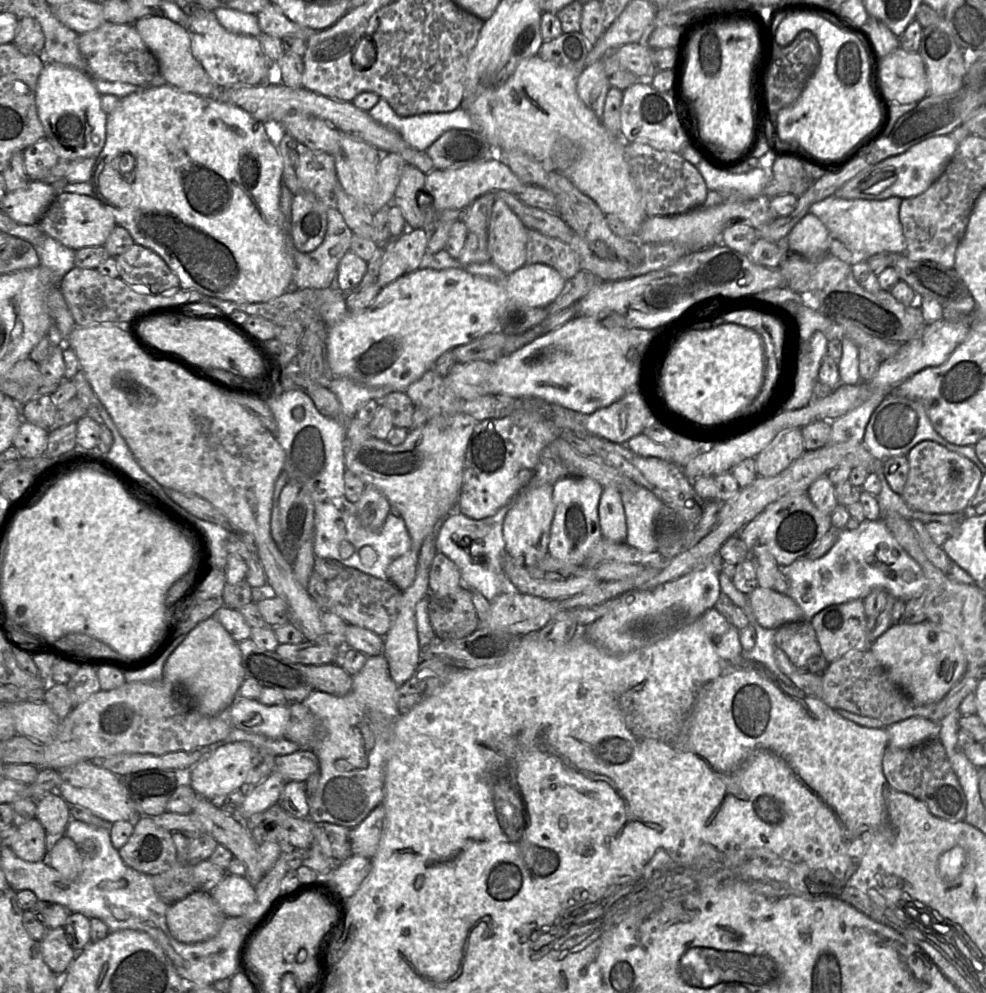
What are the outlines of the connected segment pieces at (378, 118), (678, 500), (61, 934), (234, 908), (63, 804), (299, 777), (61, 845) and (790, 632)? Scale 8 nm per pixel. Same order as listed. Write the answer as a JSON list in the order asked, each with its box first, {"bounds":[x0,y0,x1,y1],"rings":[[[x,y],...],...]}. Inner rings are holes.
[{"bounds":[368,98,475,151],"rings":[[[380,98],[368,113],[379,124],[397,131],[419,151],[426,151],[447,130],[475,130],[469,113],[459,107],[450,112],[401,116],[388,101]]]},{"bounds":[639,478,706,561],"rings":[[[688,478],[660,480],[660,483],[657,483],[655,490],[650,489],[642,484],[639,485],[653,492],[661,502],[661,508],[654,523],[656,552],[664,559],[664,561],[669,561],[687,549],[693,541],[693,534],[703,517],[706,501],[697,495],[693,489],[691,481]]]},{"bounds":[40,927,75,975],"rings":[[[64,927],[48,929],[40,940],[43,960],[56,975],[65,975],[70,963],[75,957],[75,951],[70,946]]]},{"bounds":[210,873,255,917],"rings":[[[226,873],[210,892],[225,916],[241,917],[255,899],[254,887],[244,876]]]},{"bounds":[36,791,71,833],"rings":[[[52,791],[37,799],[36,818],[46,833],[65,833],[71,820],[69,805],[57,791]]]},{"bounds":[274,749,319,781],"rings":[[[298,749],[293,753],[275,756],[274,771],[280,773],[286,781],[300,781],[306,780],[319,769],[318,757],[312,750]]]},{"bounds":[44,836,82,880],"rings":[[[63,836],[49,853],[44,863],[57,870],[65,879],[75,880],[82,870],[82,853],[76,844],[67,836]]]},{"bounds":[776,621,822,670],"rings":[[[808,621],[792,622],[778,628],[776,647],[787,655],[795,667],[804,670],[811,658],[822,655],[816,632]]]}]

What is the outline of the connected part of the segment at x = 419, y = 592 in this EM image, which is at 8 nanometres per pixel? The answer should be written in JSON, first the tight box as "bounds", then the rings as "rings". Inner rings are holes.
{"bounds":[383,567,429,686],"rings":[[[417,567],[415,579],[411,586],[403,591],[398,615],[384,637],[383,654],[387,659],[390,675],[399,686],[414,674],[422,660],[415,623],[415,605],[429,594],[429,570]]]}

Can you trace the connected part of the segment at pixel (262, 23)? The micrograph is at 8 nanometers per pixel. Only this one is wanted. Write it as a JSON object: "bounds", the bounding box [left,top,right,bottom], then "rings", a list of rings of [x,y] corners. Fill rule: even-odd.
{"bounds":[256,4,317,41],"rings":[[[269,4],[256,14],[261,34],[279,38],[298,37],[307,41],[317,31],[301,26],[289,18],[273,4]]]}

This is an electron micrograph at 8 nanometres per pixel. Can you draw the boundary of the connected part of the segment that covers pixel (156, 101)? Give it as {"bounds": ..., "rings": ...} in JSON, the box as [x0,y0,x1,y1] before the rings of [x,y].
{"bounds":[90,83,292,303],"rings":[[[166,83],[163,86],[148,87],[144,91],[131,93],[123,98],[120,98],[119,104],[116,106],[116,108],[107,115],[106,140],[100,154],[96,158],[90,183],[92,184],[93,188],[93,196],[96,197],[100,203],[113,215],[116,224],[122,226],[130,233],[135,244],[141,245],[160,256],[160,258],[162,258],[167,264],[169,269],[178,277],[181,289],[195,290],[209,297],[236,303],[261,303],[280,297],[292,287],[291,260],[285,248],[285,235],[282,233],[282,216],[279,210],[280,191],[283,185],[282,172],[283,162],[278,147],[274,145],[269,138],[263,122],[254,118],[247,111],[235,105],[209,96],[200,96],[193,93],[182,92]]]}

